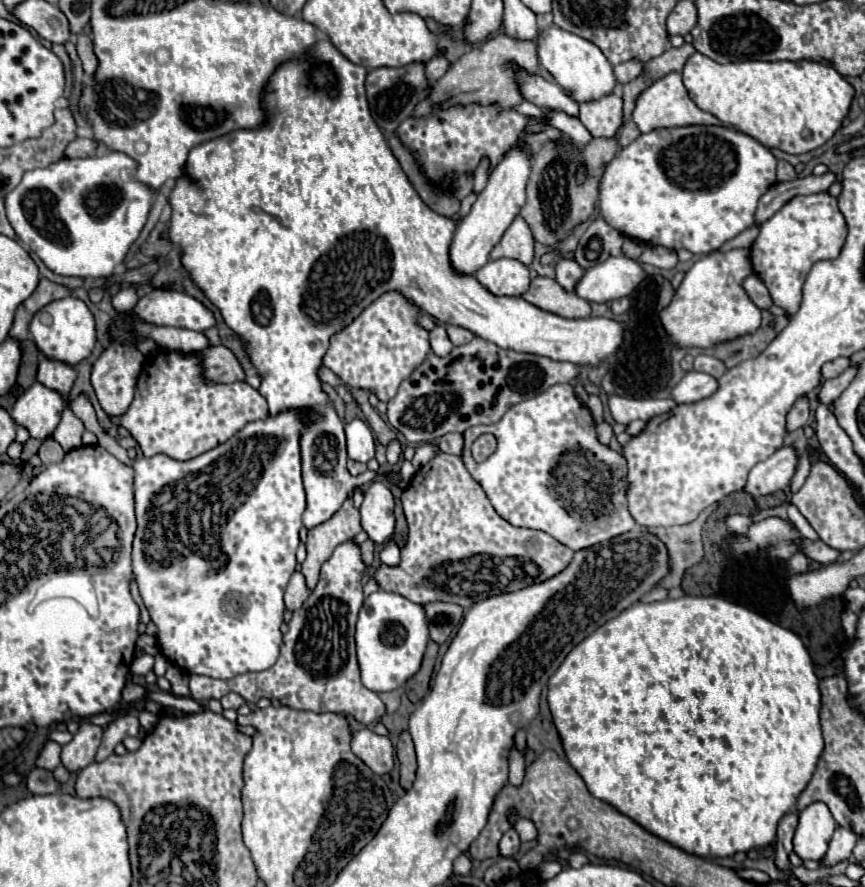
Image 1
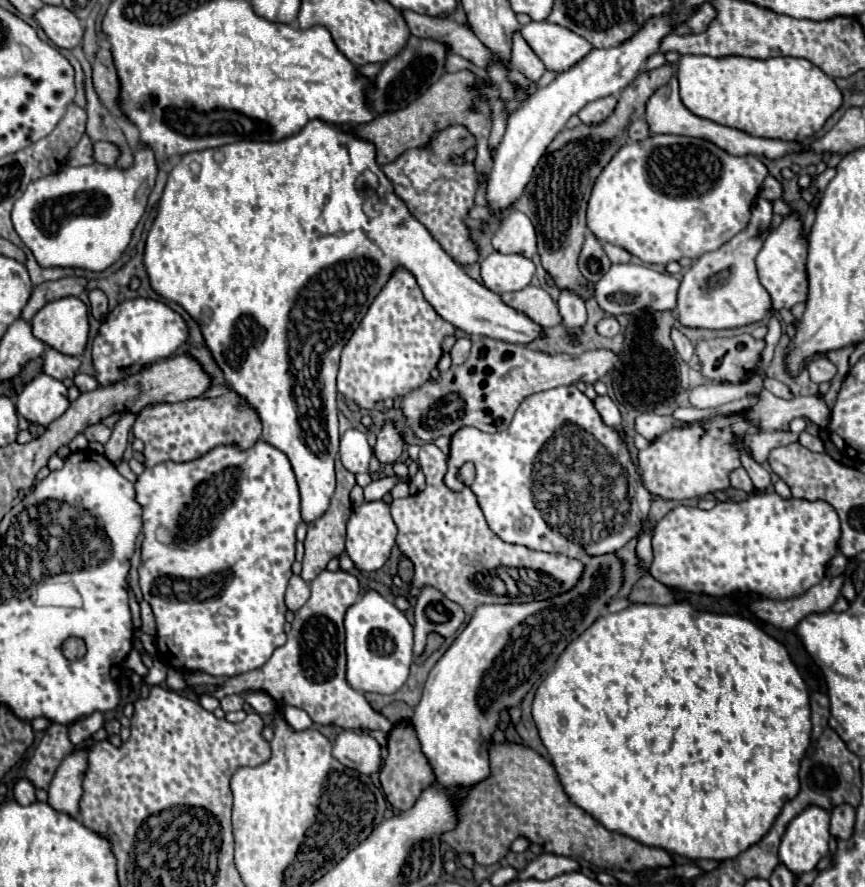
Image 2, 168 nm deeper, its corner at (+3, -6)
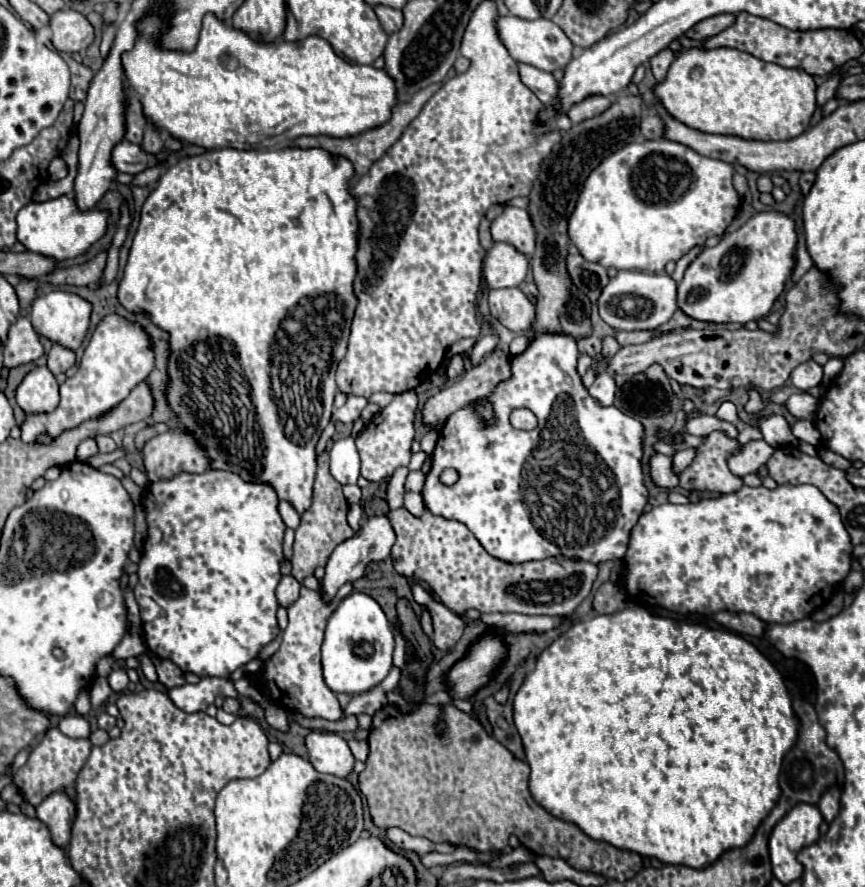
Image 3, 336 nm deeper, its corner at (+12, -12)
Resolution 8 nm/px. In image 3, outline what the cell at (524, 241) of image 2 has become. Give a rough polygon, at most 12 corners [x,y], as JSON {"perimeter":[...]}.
{"perimeter":[[506,206],[492,220],[494,242],[534,252],[534,226],[526,210]]}

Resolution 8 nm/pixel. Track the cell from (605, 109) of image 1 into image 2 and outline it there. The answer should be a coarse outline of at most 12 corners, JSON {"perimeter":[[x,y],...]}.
{"perimeter":[[615,96],[593,100],[577,116],[599,124],[615,110]]}

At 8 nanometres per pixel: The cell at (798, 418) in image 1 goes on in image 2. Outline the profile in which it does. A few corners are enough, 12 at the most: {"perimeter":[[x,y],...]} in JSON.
{"perimeter":[[803,418],[789,432],[759,432],[747,436],[753,460],[763,464],[773,448],[797,442]]}

